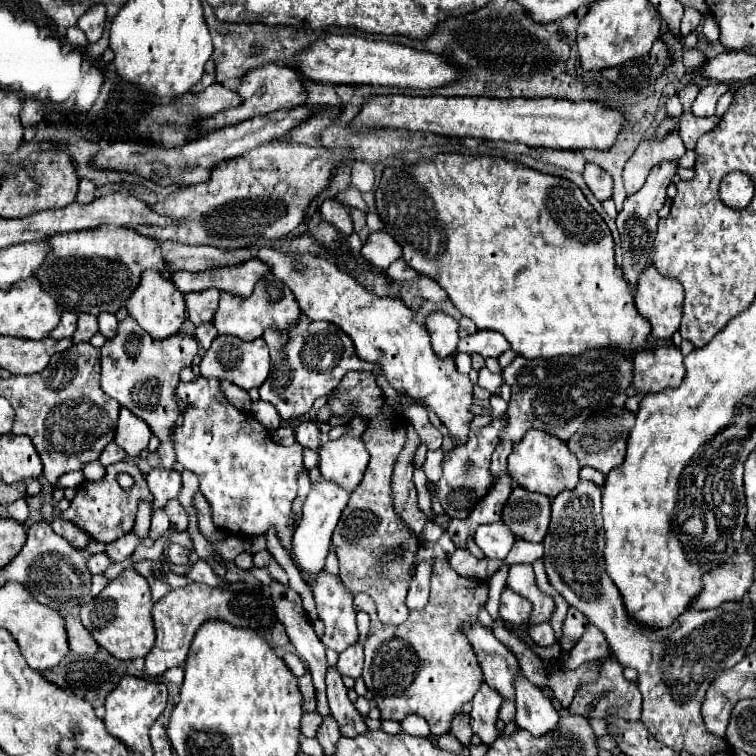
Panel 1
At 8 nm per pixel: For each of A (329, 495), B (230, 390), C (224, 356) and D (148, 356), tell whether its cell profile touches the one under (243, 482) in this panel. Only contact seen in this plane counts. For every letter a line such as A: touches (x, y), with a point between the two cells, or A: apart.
A: touches (291, 540)
B: touches (229, 401)
C: touches (210, 377)
D: touches (173, 444)

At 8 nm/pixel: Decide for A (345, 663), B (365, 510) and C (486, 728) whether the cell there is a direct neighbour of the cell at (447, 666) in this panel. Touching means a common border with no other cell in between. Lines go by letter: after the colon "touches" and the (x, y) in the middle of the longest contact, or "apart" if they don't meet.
A: touches (364, 658)
B: touches (396, 624)
C: touches (477, 691)

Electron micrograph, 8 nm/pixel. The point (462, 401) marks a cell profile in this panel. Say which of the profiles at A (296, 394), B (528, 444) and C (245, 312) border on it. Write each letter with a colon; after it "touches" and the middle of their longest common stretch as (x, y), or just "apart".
A: touches (347, 334)
B: apart
C: touches (289, 288)

